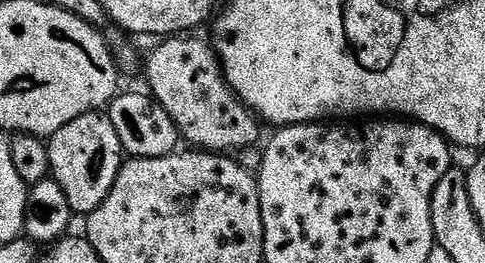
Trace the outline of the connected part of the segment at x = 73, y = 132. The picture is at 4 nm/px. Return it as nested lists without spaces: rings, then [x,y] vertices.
[[[105,113],[85,114],[72,124],[64,124],[60,132],[56,132],[48,140],[48,160],[50,161],[50,177],[64,188],[64,196],[68,196],[68,204],[75,215],[89,216],[104,200],[108,200],[108,192],[112,192],[112,184],[116,184],[116,176],[124,161],[124,151],[120,144],[120,136],[116,136],[116,128],[112,128],[109,117]]]

